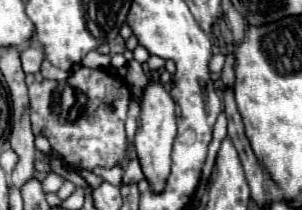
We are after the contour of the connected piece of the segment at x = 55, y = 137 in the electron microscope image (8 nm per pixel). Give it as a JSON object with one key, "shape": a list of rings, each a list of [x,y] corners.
{"shape":[[[82,66],[74,76],[66,80],[46,80],[40,72],[26,74],[26,86],[30,90],[30,118],[32,118],[32,130],[42,130],[42,134],[50,140],[52,148],[62,156],[62,160],[72,170],[94,170],[98,166],[102,168],[114,168],[120,166],[124,170],[122,184],[138,184],[142,180],[142,170],[136,158],[126,158],[126,146],[128,138],[124,132],[124,122],[128,114],[128,102],[130,102],[130,90],[128,86],[114,78],[112,74],[104,70],[94,70]]]}

